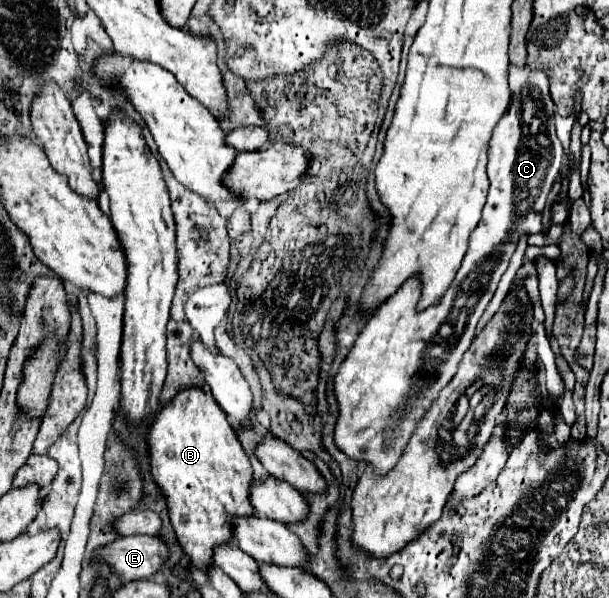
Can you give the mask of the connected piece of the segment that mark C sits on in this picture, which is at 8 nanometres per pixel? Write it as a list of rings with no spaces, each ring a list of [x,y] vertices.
[[[510,67],[510,95],[510,107],[506,115],[498,121],[498,127],[494,127],[494,135],[490,137],[488,201],[484,205],[478,227],[470,235],[470,247],[454,283],[450,285],[450,289],[438,305],[428,307],[422,313],[414,309],[420,297],[420,281],[412,277],[408,283],[404,283],[402,289],[398,289],[398,293],[394,295],[394,299],[390,297],[384,305],[378,307],[378,311],[374,311],[374,315],[368,319],[366,327],[354,341],[344,363],[340,365],[338,373],[334,375],[334,397],[338,403],[334,443],[350,459],[358,463],[368,463],[376,475],[386,475],[386,471],[394,469],[394,463],[398,463],[402,451],[406,449],[406,443],[410,441],[410,435],[414,435],[418,427],[418,419],[422,419],[422,415],[432,407],[434,399],[438,399],[438,391],[442,391],[442,387],[446,387],[446,383],[450,383],[450,379],[456,375],[462,355],[472,345],[476,323],[482,317],[502,273],[508,267],[518,237],[522,233],[540,233],[542,229],[544,203],[552,189],[552,183],[560,175],[560,167],[564,161],[562,145],[570,147],[570,131],[576,119],[574,115],[554,115],[554,103],[550,99],[548,77],[544,71],[532,71],[528,67]]]

